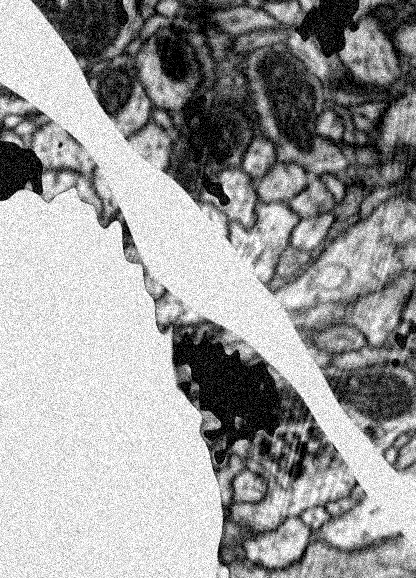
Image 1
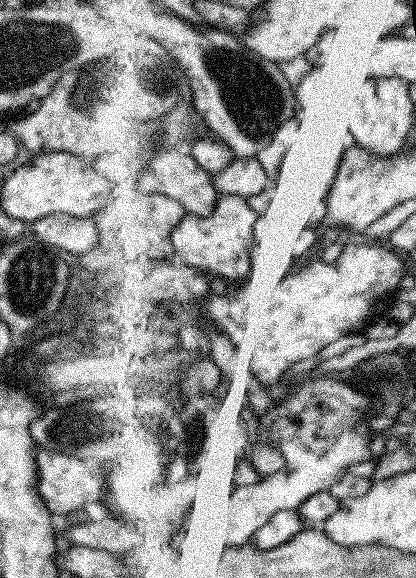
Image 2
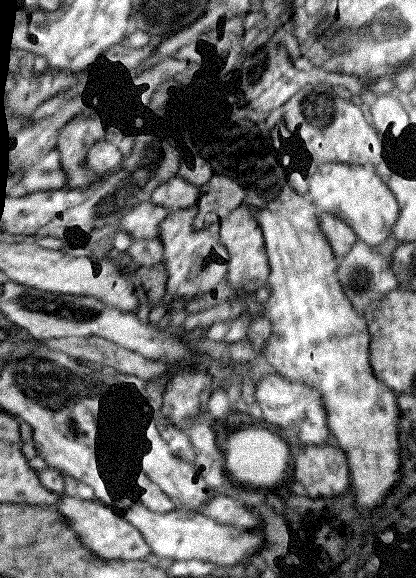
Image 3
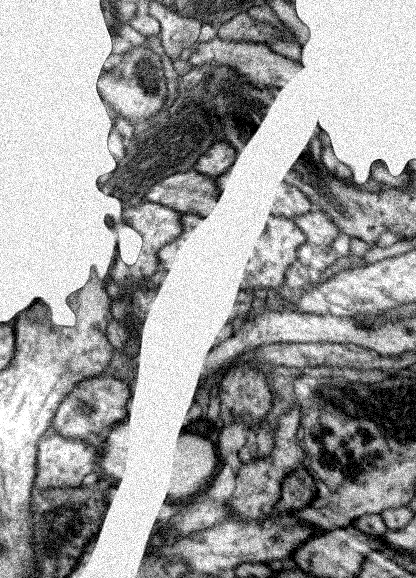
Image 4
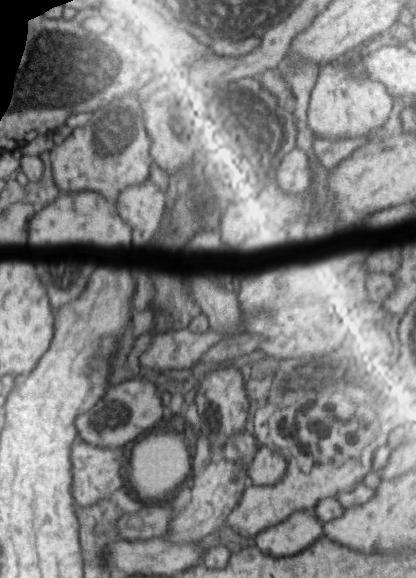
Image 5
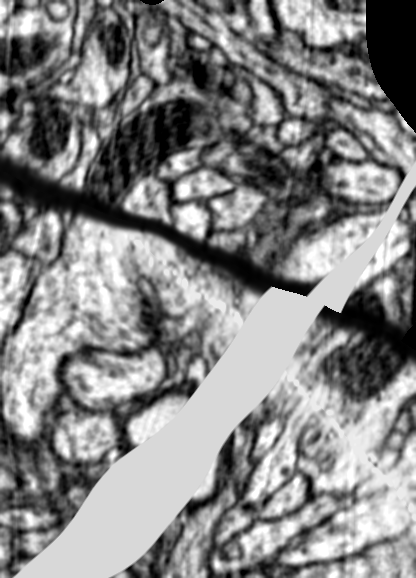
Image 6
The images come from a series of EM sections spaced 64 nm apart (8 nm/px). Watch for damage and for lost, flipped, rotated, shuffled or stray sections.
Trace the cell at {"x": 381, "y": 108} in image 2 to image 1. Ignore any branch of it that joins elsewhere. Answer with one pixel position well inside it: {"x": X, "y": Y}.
{"x": 366, "y": 58}

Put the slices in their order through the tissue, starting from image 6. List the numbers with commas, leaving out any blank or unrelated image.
6, 3, 4, 1, 5, 2

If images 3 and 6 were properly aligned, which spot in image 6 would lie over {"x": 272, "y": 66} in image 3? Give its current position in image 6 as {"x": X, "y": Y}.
{"x": 102, "y": 62}

